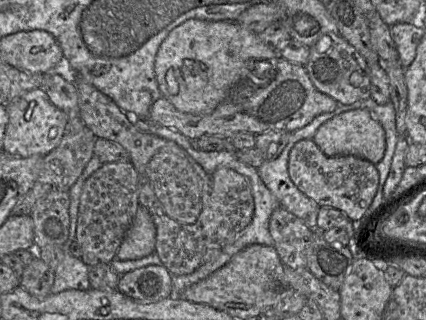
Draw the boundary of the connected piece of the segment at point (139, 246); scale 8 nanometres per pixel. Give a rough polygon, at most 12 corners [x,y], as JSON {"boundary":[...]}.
{"boundary":[[138,207],[118,251],[119,260],[155,252],[156,228]]}

